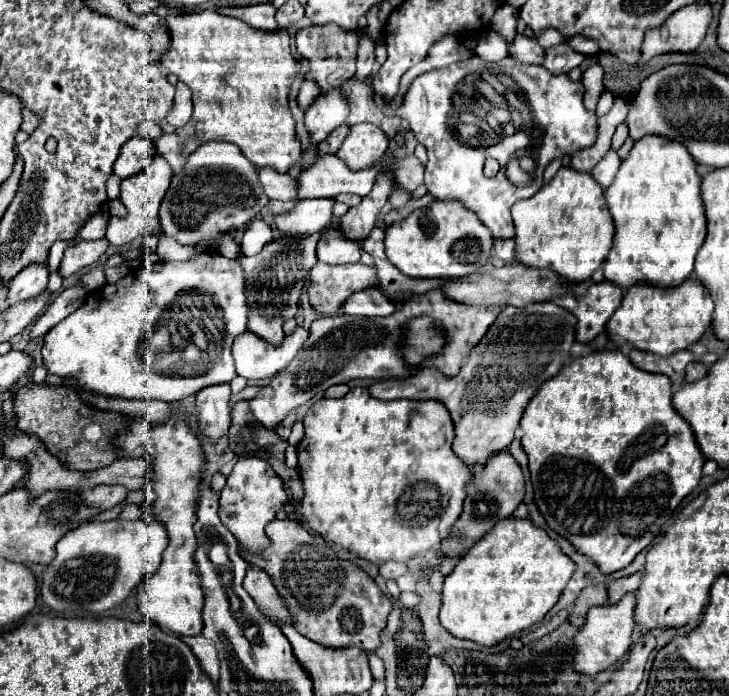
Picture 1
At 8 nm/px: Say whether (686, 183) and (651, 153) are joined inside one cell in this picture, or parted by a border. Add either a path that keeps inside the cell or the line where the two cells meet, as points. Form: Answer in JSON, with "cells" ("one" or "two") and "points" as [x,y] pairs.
{"cells":"one","points":[[670,160]]}

